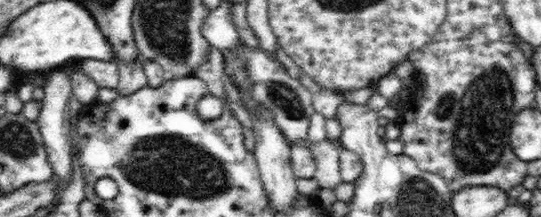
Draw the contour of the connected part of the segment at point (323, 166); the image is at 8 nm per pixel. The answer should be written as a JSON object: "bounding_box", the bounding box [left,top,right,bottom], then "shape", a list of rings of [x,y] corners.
{"bounding_box":[289,139,343,189],"shape":[[[308,139],[303,140],[301,143],[289,143],[291,144],[301,144],[303,147],[310,149],[313,159],[316,163],[315,179],[318,181],[318,184],[321,188],[333,189],[336,185],[343,182],[342,177],[340,176],[340,149],[339,142],[325,139],[320,142],[310,142]]]}

